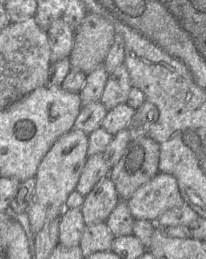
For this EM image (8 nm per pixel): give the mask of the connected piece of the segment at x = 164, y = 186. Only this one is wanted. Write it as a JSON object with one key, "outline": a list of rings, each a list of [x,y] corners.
{"outline":[[[161,172],[141,186],[127,203],[135,219],[153,222],[167,210],[185,205],[176,178]]]}

